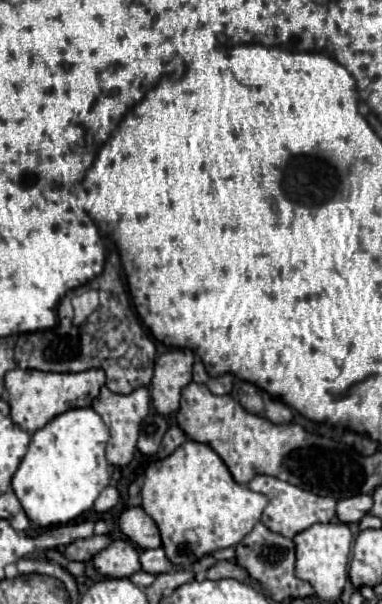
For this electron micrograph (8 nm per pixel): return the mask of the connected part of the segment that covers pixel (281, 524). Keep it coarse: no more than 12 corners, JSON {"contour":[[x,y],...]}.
{"contour":[[277,477],[247,487],[269,497],[261,523],[289,539],[331,523],[335,499]]}

